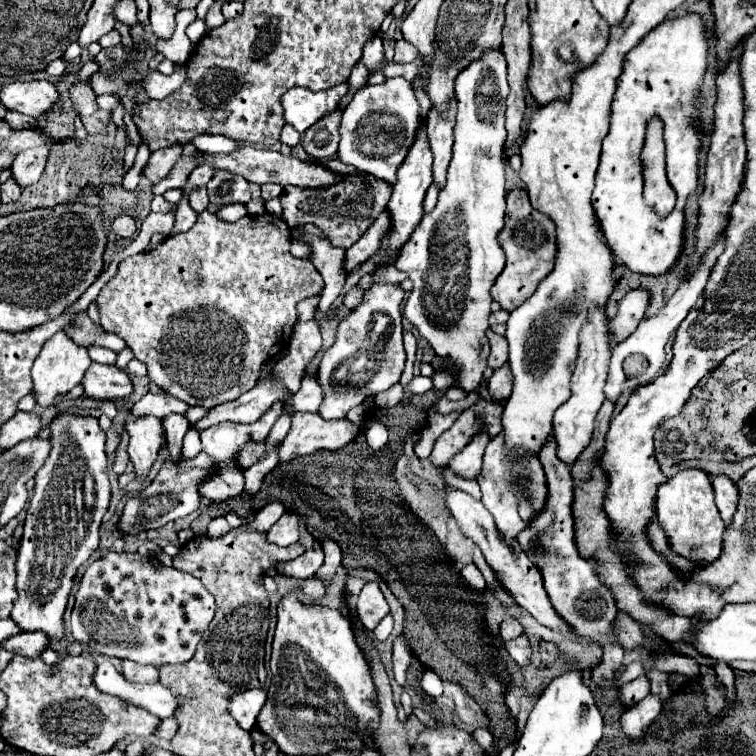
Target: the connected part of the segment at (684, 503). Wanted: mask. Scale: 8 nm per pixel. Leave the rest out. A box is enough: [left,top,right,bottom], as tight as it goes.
[656,468,726,564]

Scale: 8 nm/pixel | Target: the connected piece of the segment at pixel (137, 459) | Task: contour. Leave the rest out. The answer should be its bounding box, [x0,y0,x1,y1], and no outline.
[124,410,166,476]

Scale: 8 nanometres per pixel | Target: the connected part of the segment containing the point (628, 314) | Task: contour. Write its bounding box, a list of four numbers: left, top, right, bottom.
[610,288,650,342]

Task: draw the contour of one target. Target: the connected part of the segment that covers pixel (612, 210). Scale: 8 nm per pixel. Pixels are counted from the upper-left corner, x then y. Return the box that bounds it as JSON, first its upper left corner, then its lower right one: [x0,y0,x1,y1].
[592,14,708,276]

